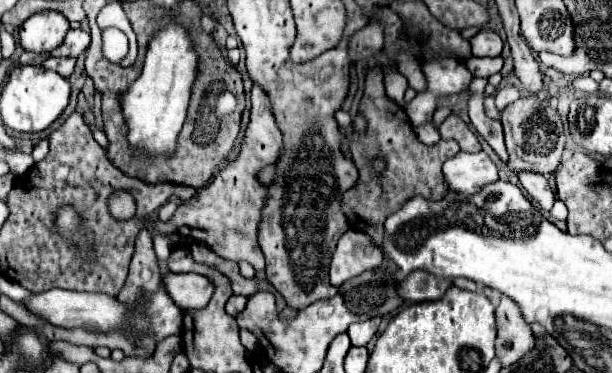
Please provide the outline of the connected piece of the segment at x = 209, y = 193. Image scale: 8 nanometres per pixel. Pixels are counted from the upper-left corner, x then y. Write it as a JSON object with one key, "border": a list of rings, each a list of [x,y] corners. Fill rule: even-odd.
{"border":[[[252,87],[252,109],[250,109],[250,123],[246,127],[240,153],[234,161],[230,161],[222,171],[212,177],[212,181],[192,199],[184,201],[182,207],[176,209],[174,217],[166,223],[154,219],[150,225],[158,233],[178,233],[200,241],[206,241],[210,249],[230,261],[248,261],[256,271],[264,269],[264,255],[258,245],[258,225],[260,225],[260,211],[266,201],[266,187],[258,183],[256,173],[276,163],[278,153],[282,149],[282,133],[274,121],[270,99],[264,95],[262,87]]]}

